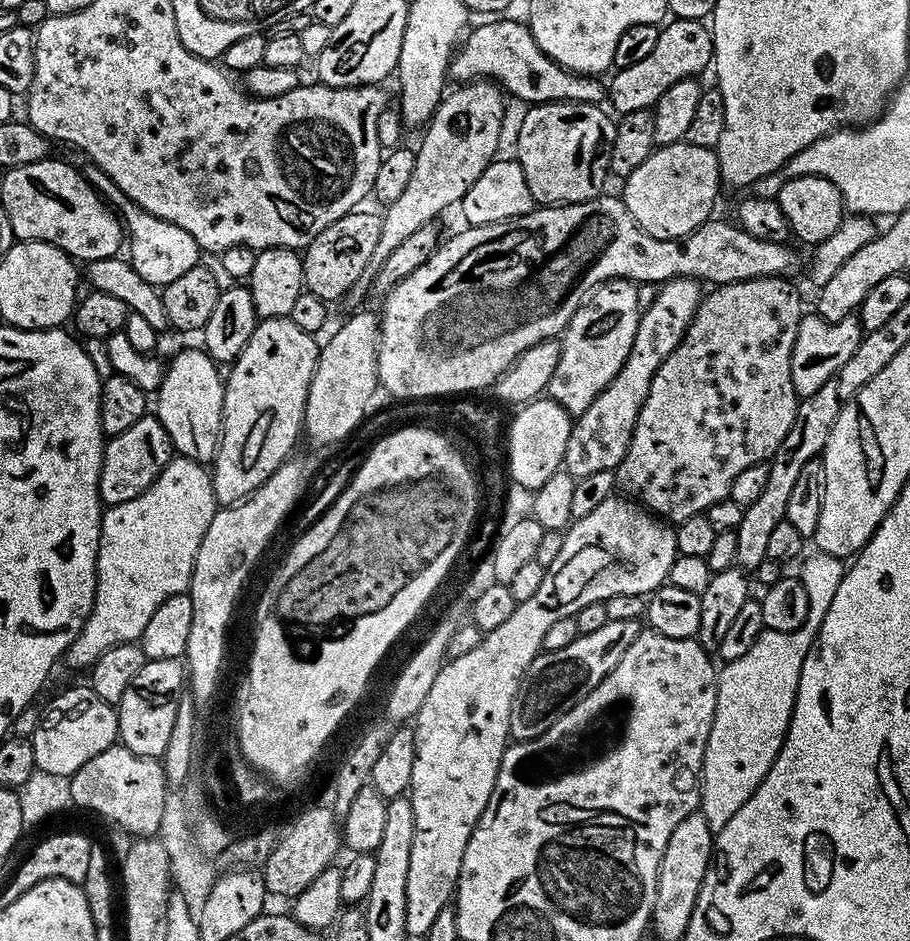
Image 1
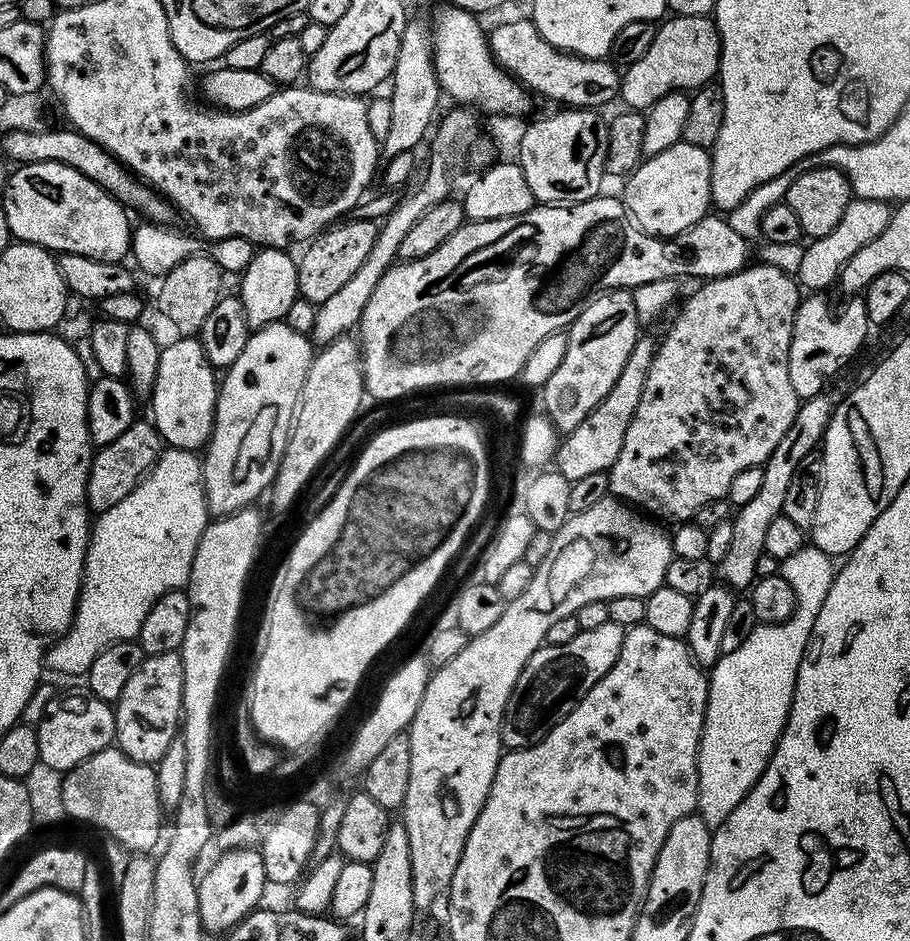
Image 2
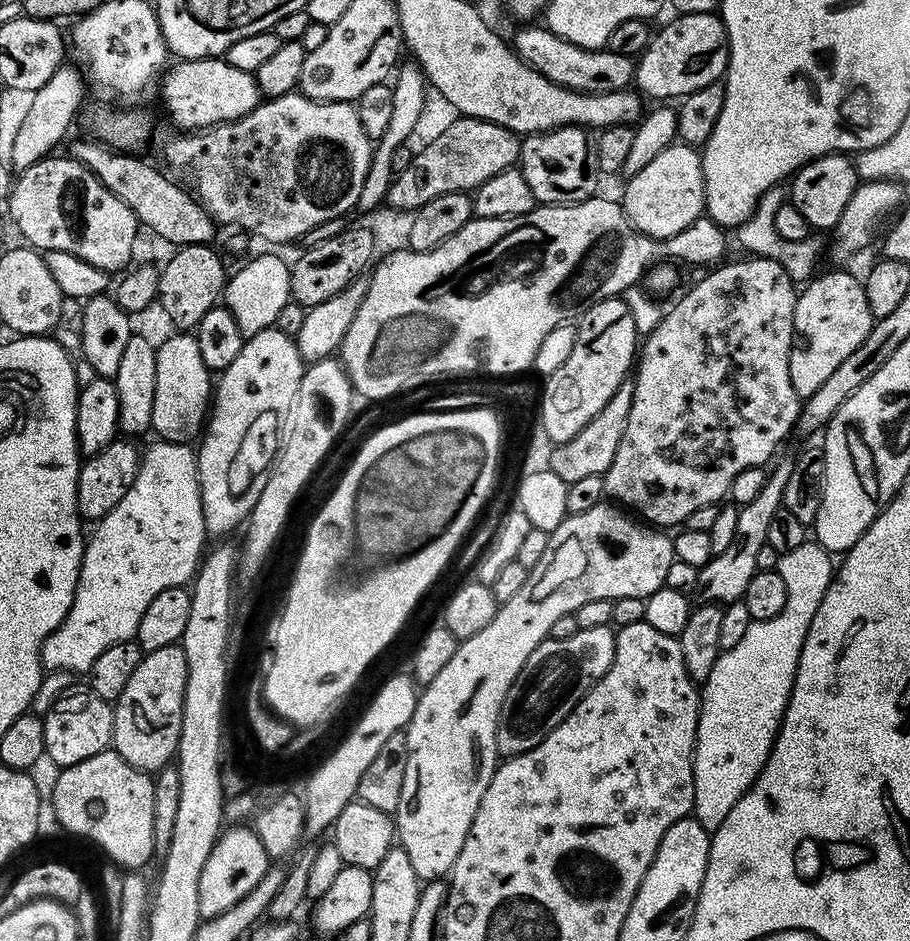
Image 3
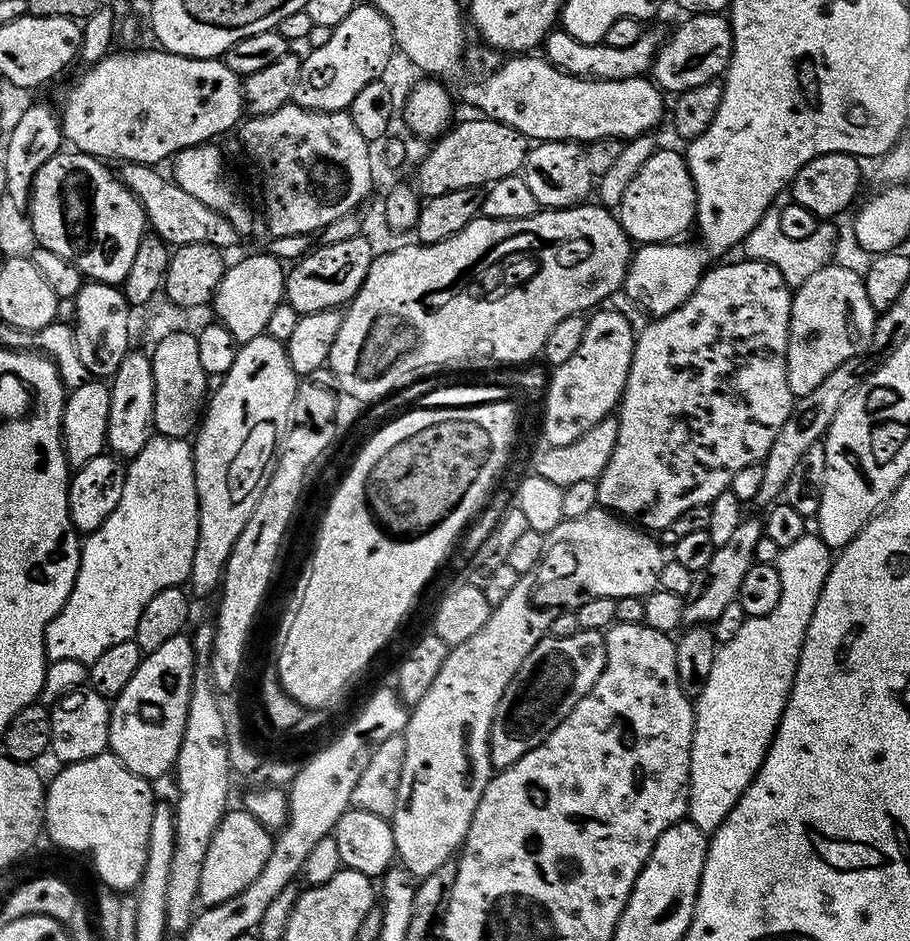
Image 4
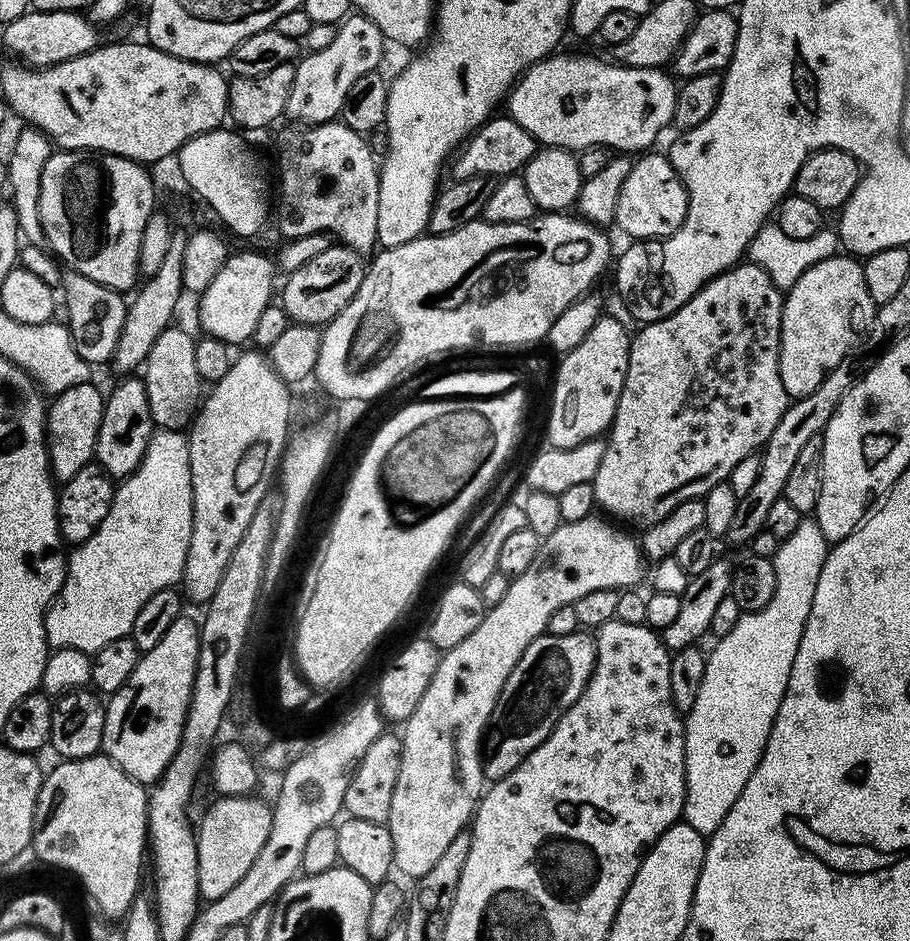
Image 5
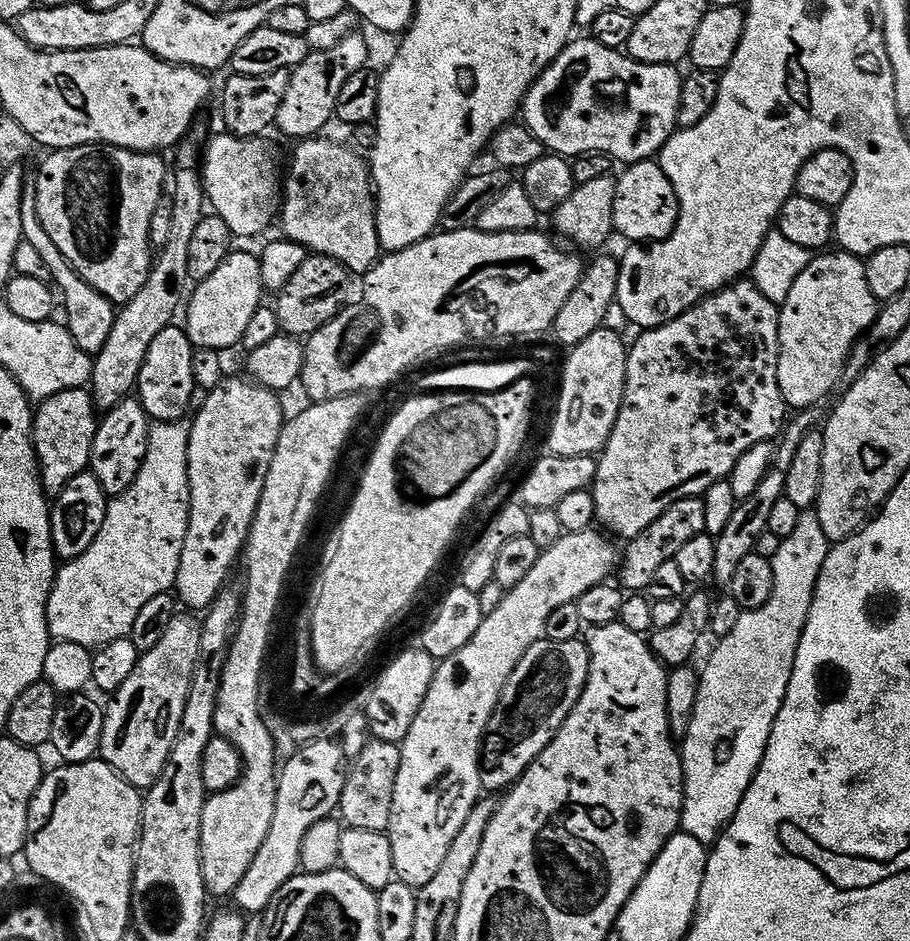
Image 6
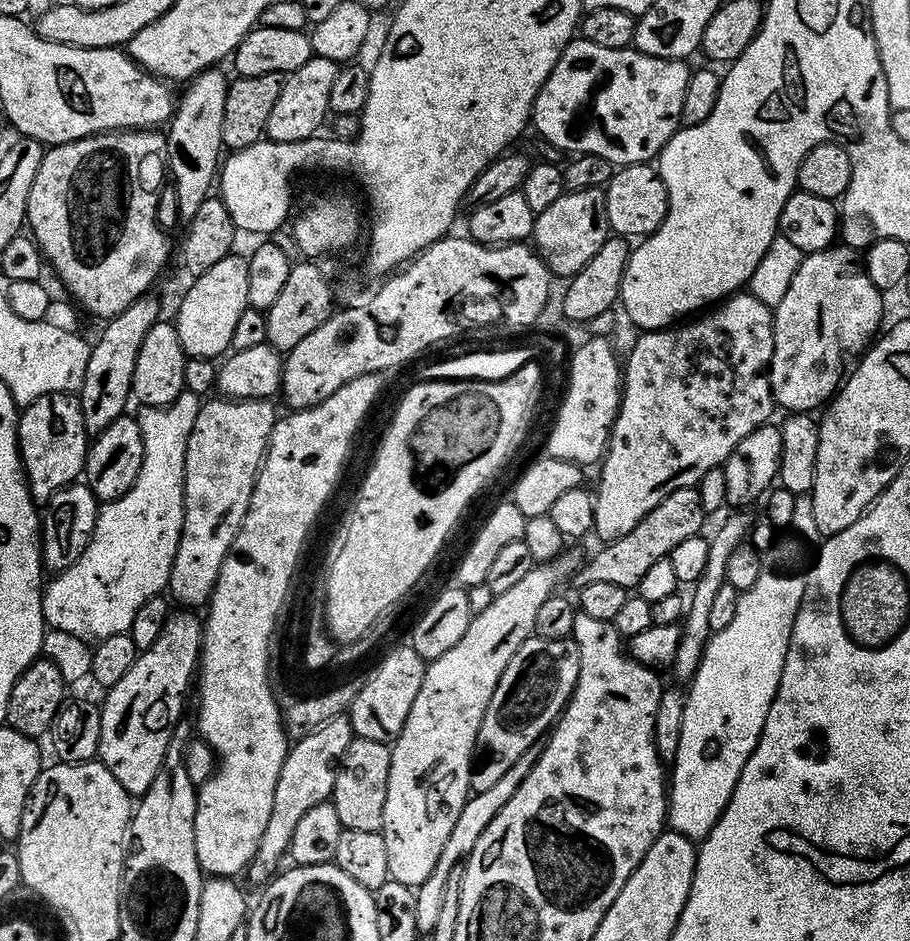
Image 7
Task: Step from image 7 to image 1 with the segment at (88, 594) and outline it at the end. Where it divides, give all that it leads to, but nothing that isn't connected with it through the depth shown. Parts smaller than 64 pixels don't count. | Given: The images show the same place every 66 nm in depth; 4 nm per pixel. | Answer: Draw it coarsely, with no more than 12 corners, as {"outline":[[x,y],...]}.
{"outline":[[176,454],[103,509],[96,597],[63,663],[91,669],[187,593],[217,507]]}

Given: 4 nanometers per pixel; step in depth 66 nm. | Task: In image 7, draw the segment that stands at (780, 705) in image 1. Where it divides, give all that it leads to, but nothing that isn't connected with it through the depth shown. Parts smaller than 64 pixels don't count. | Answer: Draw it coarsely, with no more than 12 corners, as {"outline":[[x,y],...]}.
{"outline":[[811,495],[686,688],[667,823],[705,840],[758,746],[821,539]]}

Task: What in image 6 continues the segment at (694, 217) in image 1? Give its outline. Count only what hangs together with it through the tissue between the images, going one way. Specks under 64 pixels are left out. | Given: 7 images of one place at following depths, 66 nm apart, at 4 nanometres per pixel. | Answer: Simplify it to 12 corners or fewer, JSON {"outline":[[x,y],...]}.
{"outline":[[652,158],[616,176],[612,227],[628,242],[666,238],[678,194]]}

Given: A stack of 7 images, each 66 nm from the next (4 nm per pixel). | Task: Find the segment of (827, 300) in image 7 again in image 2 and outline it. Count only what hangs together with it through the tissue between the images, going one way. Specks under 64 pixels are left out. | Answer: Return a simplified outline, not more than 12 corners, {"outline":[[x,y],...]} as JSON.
{"outline":[[863,299],[796,308],[790,382],[801,401],[829,387],[870,331]]}

